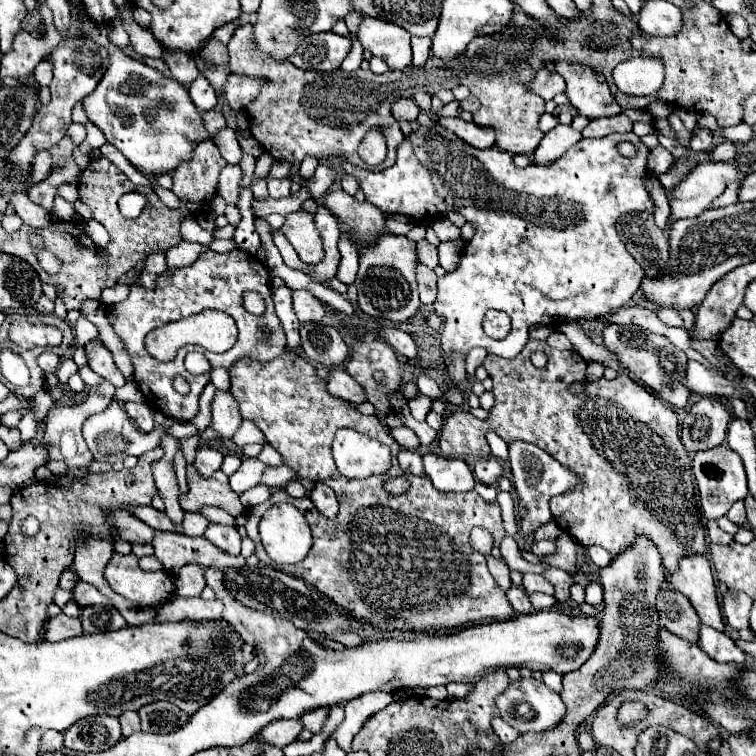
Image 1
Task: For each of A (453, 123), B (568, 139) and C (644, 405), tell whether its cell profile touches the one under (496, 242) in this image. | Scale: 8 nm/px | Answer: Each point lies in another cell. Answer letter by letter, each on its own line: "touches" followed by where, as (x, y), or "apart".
A: touches (461, 139)
B: touches (559, 157)
C: touches (511, 357)

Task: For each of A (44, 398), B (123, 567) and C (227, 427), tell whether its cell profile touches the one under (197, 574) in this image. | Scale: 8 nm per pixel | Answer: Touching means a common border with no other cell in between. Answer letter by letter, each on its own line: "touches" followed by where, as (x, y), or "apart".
A: apart
B: touches (174, 585)
C: apart

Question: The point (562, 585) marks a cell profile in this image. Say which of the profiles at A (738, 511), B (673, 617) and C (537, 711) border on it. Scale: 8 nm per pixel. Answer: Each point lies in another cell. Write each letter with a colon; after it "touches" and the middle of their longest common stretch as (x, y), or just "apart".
A: apart
B: apart
C: apart

